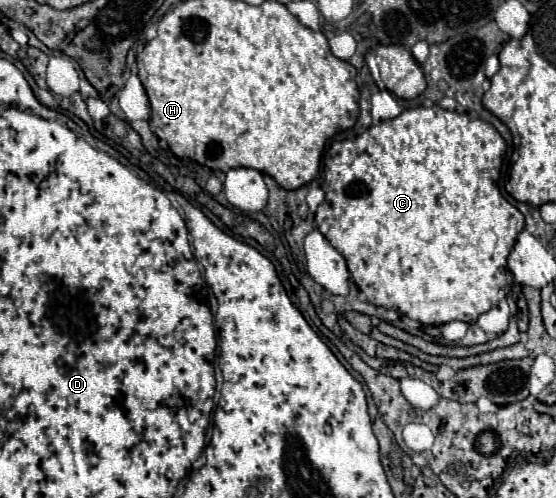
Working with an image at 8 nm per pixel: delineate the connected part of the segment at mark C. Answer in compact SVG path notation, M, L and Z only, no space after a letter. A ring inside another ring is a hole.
M434 104L432 108L424 108L424 106L410 108L410 110L404 110L398 118L384 120L376 126L370 126L356 140L340 142L340 152L338 152L338 142L334 142L328 148L324 156L324 182L322 182L322 190L326 198L316 210L316 224L318 224L318 230L326 236L326 240L346 258L354 284L366 294L370 304L392 308L398 314L404 314L410 320L418 320L424 326L446 324L452 320L462 320L470 324L470 322L476 322L480 314L494 308L506 296L506 288L508 288L506 258L514 246L514 240L524 230L524 216L518 208L514 208L510 202L504 200L492 176L500 172L504 152L506 152L506 142L492 124L480 118L470 118L468 114L444 110L438 104Z

